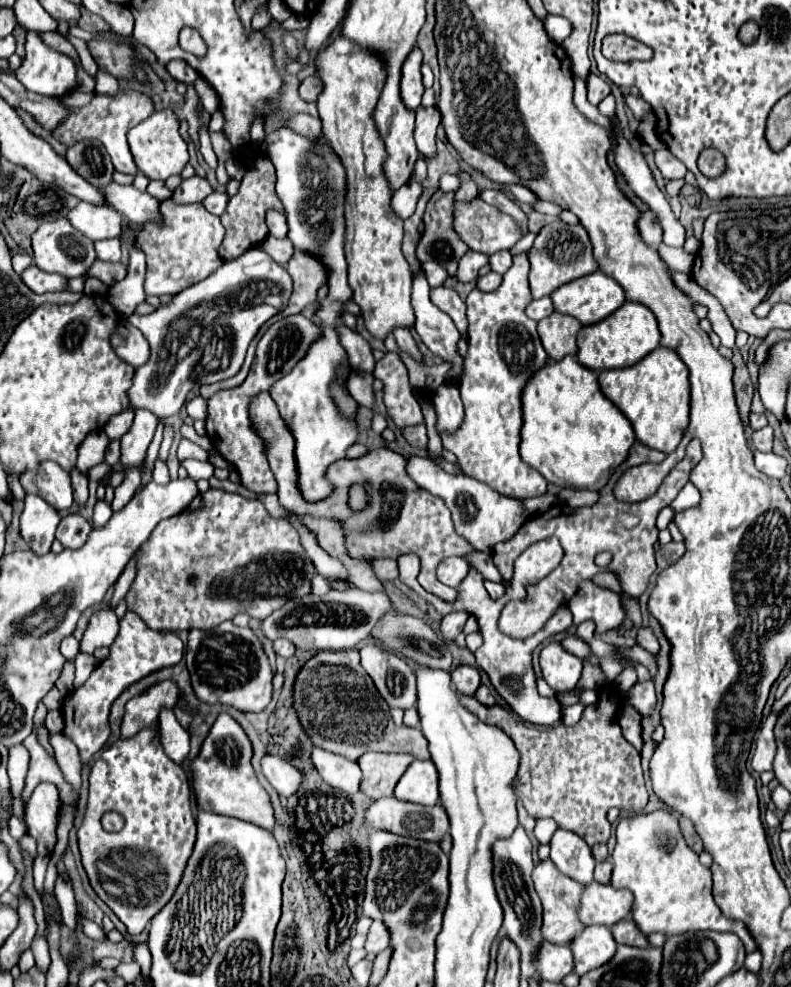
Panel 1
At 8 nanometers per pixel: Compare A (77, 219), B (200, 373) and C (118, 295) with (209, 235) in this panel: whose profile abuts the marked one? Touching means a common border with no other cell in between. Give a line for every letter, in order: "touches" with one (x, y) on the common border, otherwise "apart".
A: apart
B: touches (201, 279)
C: touches (146, 264)

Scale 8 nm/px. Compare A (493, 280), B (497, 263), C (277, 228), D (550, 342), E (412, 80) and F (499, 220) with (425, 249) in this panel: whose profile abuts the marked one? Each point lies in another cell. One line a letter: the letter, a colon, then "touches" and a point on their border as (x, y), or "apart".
A: apart
B: apart
C: apart
D: apart
E: apart
F: touches (454, 230)

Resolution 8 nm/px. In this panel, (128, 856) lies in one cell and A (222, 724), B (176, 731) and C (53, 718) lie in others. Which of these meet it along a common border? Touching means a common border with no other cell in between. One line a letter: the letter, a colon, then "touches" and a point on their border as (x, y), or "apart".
A: touches (190, 789)
B: touches (165, 751)
C: apart

